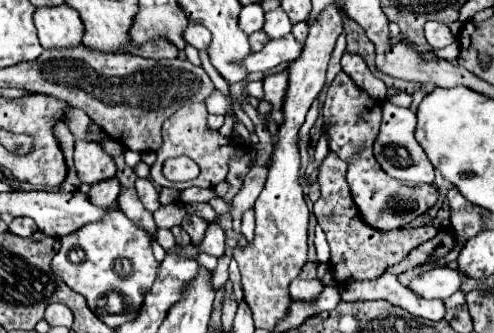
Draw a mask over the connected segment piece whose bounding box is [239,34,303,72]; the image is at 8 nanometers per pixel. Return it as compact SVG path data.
M287 34L285 38L267 42L261 52L249 54L245 60L239 62L239 66L245 68L247 72L273 70L273 68L275 68L277 64L281 64L281 62L297 60L297 56L301 54L301 50L303 50L303 44L299 44L299 42L293 38L293 34Z

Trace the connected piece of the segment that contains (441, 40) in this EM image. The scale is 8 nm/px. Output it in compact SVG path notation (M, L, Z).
M427 22L425 24L425 38L427 38L431 48L445 48L445 46L455 42L455 36L451 34L451 30L439 22Z

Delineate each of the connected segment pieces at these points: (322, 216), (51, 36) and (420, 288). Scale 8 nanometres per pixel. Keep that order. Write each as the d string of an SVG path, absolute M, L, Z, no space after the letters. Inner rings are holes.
M329 152L319 166L317 180L321 186L321 198L313 206L317 222L323 228L327 242L331 246L331 270L337 288L345 288L361 280L377 280L389 266L401 262L415 246L431 240L437 234L437 228L433 224L423 224L419 228L397 228L389 232L369 226L359 216L349 184L345 180L345 172L347 164L339 156L335 156L335 152Z
M69 4L37 8L33 14L33 22L43 48L63 48L81 44L83 24L77 10Z
M439 266L439 268L433 268L417 278L411 280L409 288L419 294L419 296L425 296L427 300L433 300L433 298L439 298L439 300L445 300L449 296L453 296L459 288L461 288L461 282L465 280L467 276L457 268L449 268L449 266Z

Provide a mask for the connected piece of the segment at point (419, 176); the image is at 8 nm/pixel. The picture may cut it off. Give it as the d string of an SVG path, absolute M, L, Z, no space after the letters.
M383 102L383 122L379 136L375 140L375 158L381 164L381 168L391 176L401 182L411 182L411 184L431 184L433 182L433 166L427 160L423 148L415 140L415 114L409 108L399 108L393 106L391 102Z

